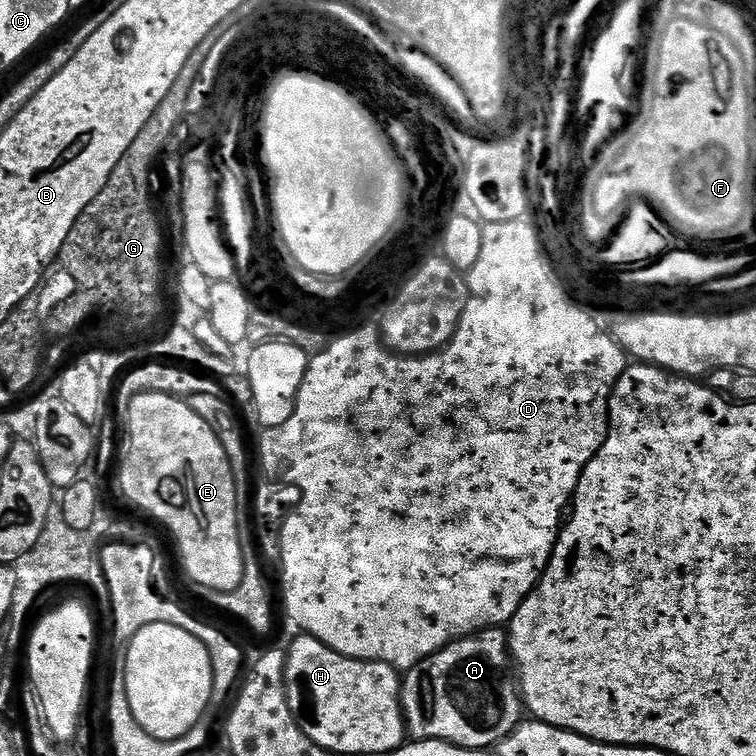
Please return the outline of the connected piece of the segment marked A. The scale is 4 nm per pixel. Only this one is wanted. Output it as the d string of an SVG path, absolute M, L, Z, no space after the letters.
M498 627L453 640L418 666L407 669L400 694L407 735L412 740L445 740L460 748L487 750L491 744L492 747L499 745L522 720L522 697L513 677L512 680L508 677L508 664L510 668L508 638L505 629Z

